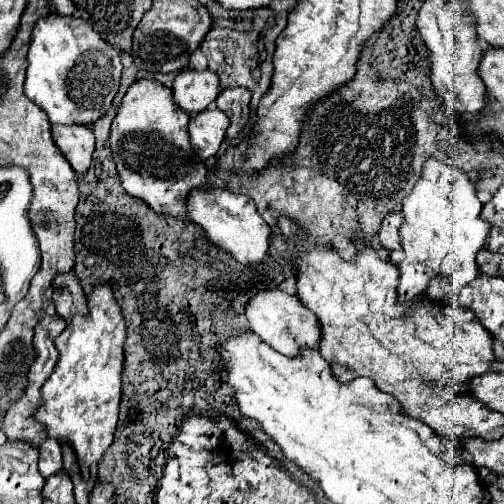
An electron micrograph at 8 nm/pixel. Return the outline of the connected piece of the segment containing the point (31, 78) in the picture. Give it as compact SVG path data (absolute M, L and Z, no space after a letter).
M52 11L40 17L32 31L24 93L46 111L50 123L90 125L108 111L118 93L120 73L122 63L118 51L88 21Z

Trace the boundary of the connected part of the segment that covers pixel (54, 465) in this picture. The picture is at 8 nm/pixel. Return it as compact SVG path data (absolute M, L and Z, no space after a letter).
M44 441L40 445L40 463L38 463L40 475L44 479L56 475L62 471L62 449L58 441Z

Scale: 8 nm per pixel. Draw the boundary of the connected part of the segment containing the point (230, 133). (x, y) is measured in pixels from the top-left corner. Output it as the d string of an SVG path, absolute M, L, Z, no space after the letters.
M246 87L222 89L216 99L218 109L222 109L230 117L230 127L226 131L228 139L234 139L244 131L250 121L250 93Z

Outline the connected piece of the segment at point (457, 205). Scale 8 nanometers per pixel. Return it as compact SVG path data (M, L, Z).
M434 157L426 159L418 183L402 201L404 225L400 227L400 239L406 257L398 263L400 303L424 295L428 281L436 275L452 277L456 285L466 285L476 279L476 253L486 243L490 229L490 225L480 219L480 209L482 205L476 197L474 183L462 169Z

